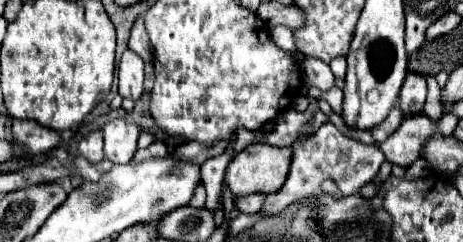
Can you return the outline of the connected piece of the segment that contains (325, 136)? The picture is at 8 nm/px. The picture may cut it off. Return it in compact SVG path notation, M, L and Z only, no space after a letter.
M326 122L318 128L318 132L312 136L312 142L308 142L308 146L292 146L292 148L294 148L294 158L292 158L290 176L280 192L264 198L260 214L278 214L284 208L288 208L288 204L294 204L298 200L318 194L324 178L332 178L338 184L342 196L358 194L360 188L378 174L378 170L384 162L384 154L380 152L378 146L368 146L368 144L356 142L356 140L344 136L340 130L336 130L334 124L330 124L330 122Z

